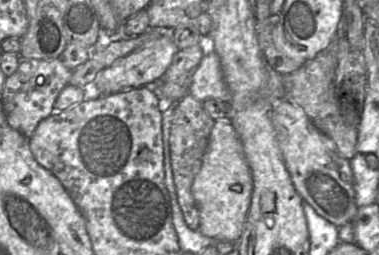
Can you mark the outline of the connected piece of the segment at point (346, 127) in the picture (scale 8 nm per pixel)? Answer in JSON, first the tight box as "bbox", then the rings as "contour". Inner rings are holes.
{"bbox":[285,44,359,159],"contour":[[[333,44],[329,50],[289,74],[285,78],[285,91],[287,99],[301,107],[316,127],[335,142],[340,152],[351,159],[356,154],[359,122],[348,122],[342,114],[334,82],[336,66],[337,55]]]}

